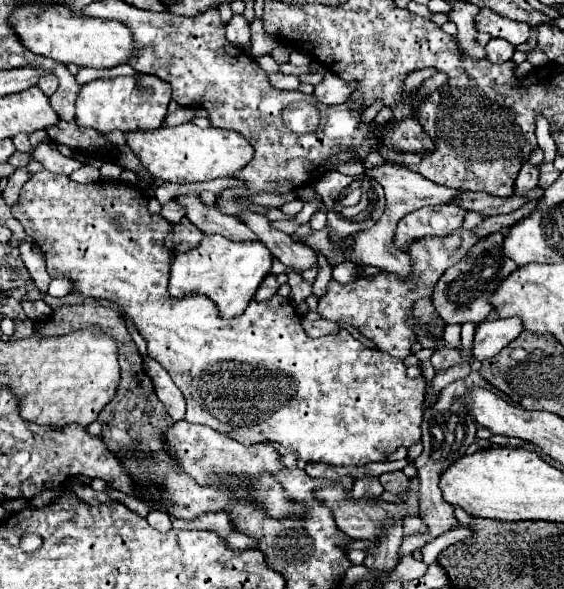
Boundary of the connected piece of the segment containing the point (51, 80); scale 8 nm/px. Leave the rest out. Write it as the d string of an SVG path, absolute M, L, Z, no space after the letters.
M45 75L45 77L41 77L41 81L39 81L37 85L43 89L43 93L45 93L47 97L51 97L51 95L57 91L59 81L57 81L55 75Z

